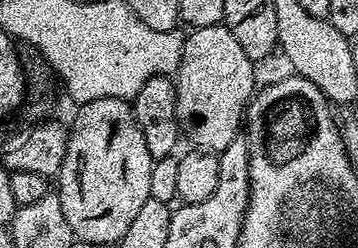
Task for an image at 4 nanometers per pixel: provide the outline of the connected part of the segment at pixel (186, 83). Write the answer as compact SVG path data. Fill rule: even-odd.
M221 23L213 27L191 29L184 36L179 72L174 78L175 102L182 136L186 140L188 137L192 146L218 155L225 147L229 147L229 143L236 141L245 125L247 105L257 89L255 69L256 62L251 61L249 55L245 55L241 43L237 43L237 38Z

